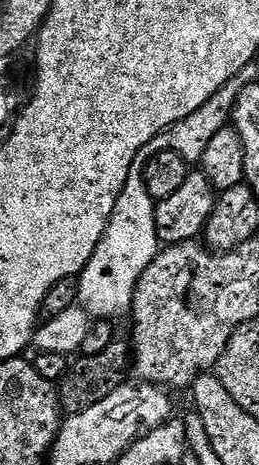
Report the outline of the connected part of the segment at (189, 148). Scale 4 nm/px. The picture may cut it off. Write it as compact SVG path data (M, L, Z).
M232 91L228 97L219 95L204 103L189 119L179 121L177 125L153 137L136 155L132 163L132 171L128 175L128 183L124 183L124 191L120 191L120 199L116 199L116 207L112 211L104 235L88 263L78 274L78 304L91 319L115 319L114 317L131 316L134 308L134 292L140 283L140 275L156 259L160 251L160 242L156 235L156 204L153 195L144 183L142 168L152 155L160 151L174 150L180 153L188 163L201 162L206 144L220 130L227 128L231 120L234 104L238 98Z

